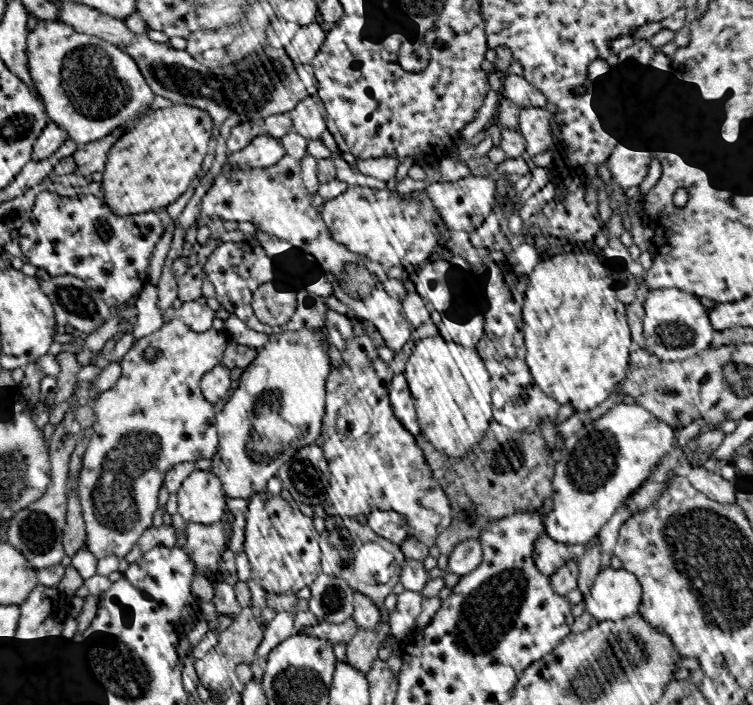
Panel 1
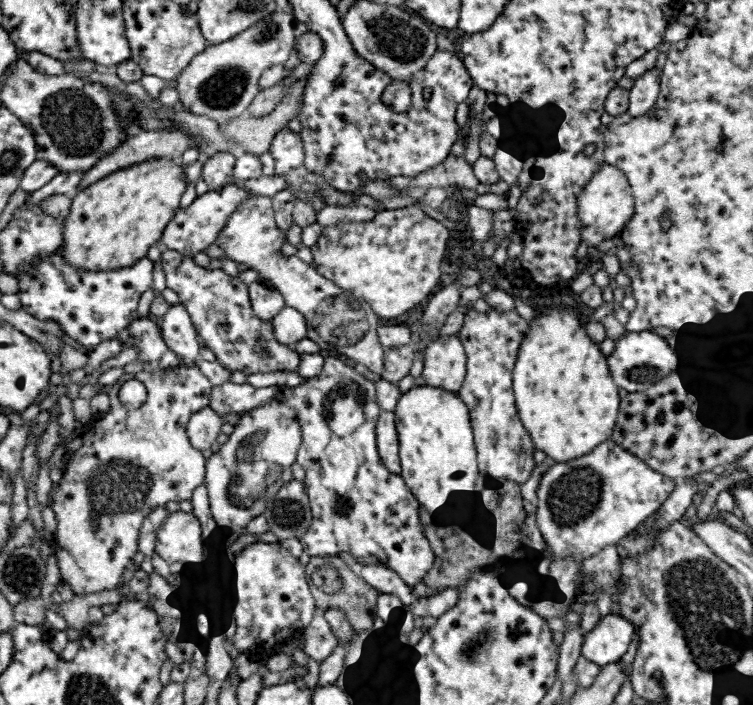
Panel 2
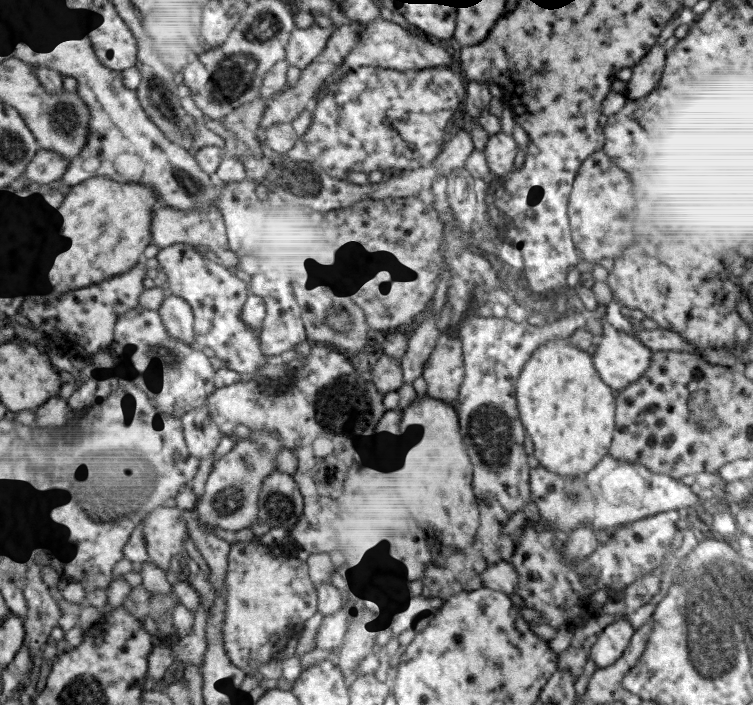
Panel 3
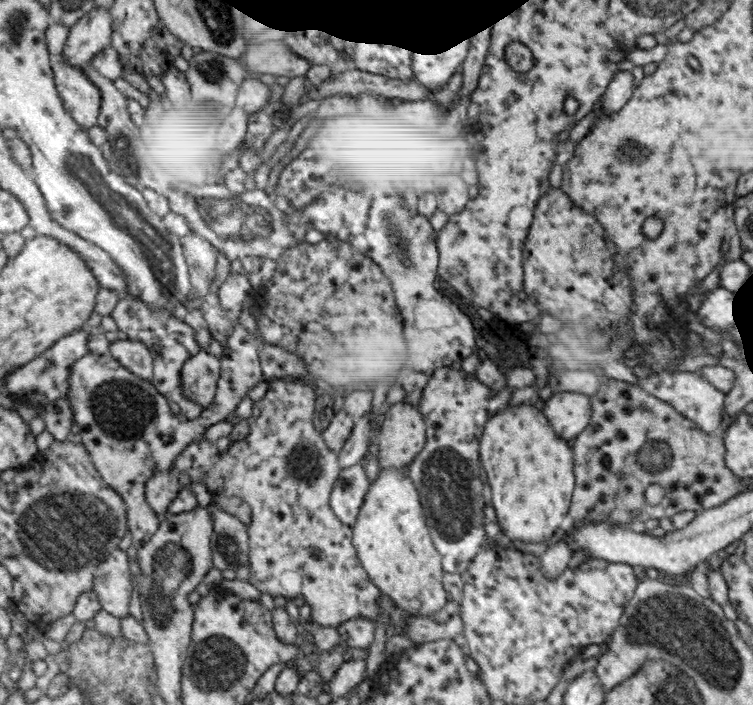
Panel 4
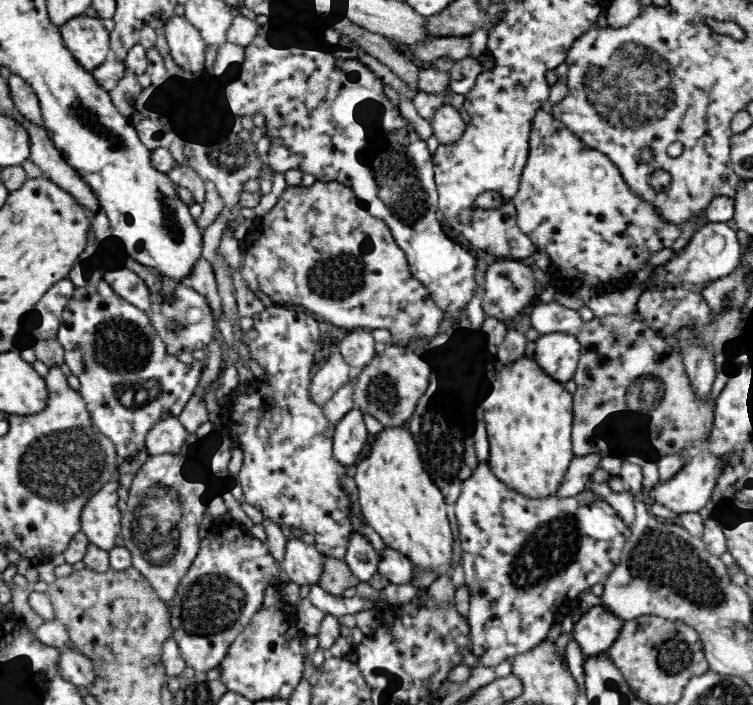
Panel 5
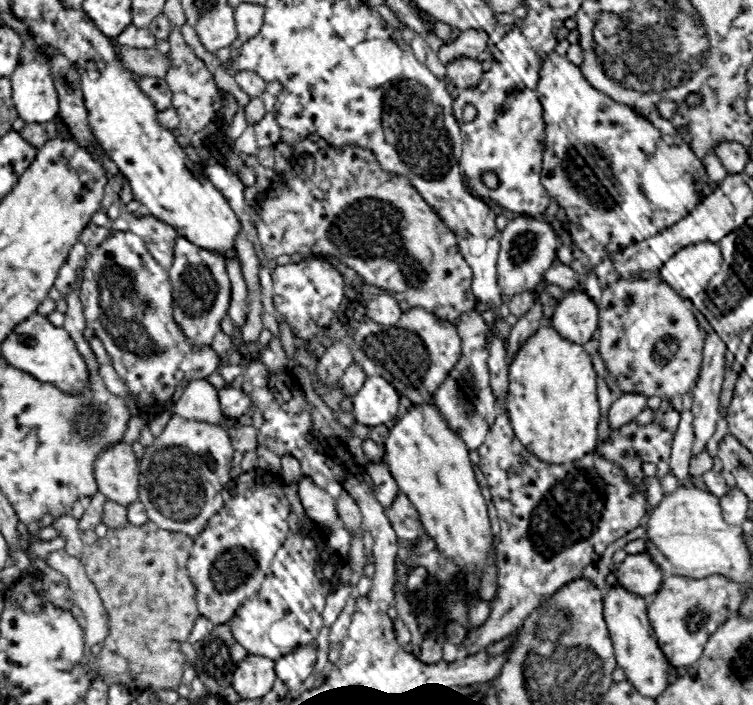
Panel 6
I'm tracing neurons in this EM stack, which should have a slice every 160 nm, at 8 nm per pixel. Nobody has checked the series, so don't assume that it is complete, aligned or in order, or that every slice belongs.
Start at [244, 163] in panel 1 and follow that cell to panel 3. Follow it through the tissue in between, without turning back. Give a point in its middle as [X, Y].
[204, 227]

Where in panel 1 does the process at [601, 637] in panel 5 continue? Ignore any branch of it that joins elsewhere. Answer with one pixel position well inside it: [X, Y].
[615, 595]

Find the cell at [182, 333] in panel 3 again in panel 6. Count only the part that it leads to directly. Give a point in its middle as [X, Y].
[159, 241]

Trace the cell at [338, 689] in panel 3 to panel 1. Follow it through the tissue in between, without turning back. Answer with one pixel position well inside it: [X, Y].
[348, 698]

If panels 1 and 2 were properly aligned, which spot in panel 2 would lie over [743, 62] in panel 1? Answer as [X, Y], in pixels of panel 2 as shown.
[728, 99]

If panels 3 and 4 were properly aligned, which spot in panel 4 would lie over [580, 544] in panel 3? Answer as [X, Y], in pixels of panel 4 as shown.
[542, 592]

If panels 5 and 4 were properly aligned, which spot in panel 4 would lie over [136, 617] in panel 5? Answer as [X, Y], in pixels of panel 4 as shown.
[135, 679]

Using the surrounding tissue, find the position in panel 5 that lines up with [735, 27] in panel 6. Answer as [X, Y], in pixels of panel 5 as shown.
[713, 73]

